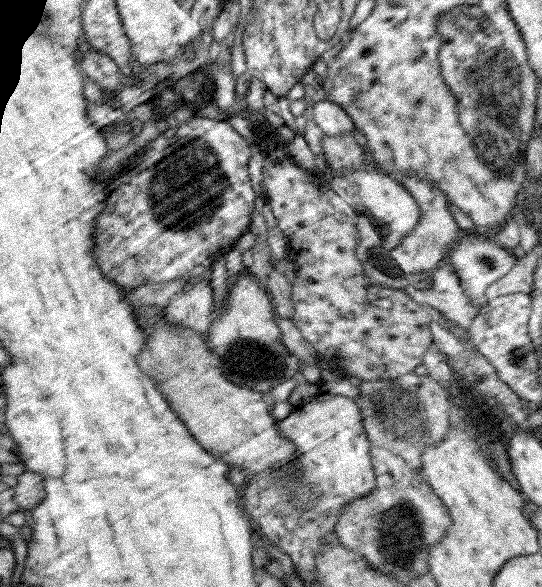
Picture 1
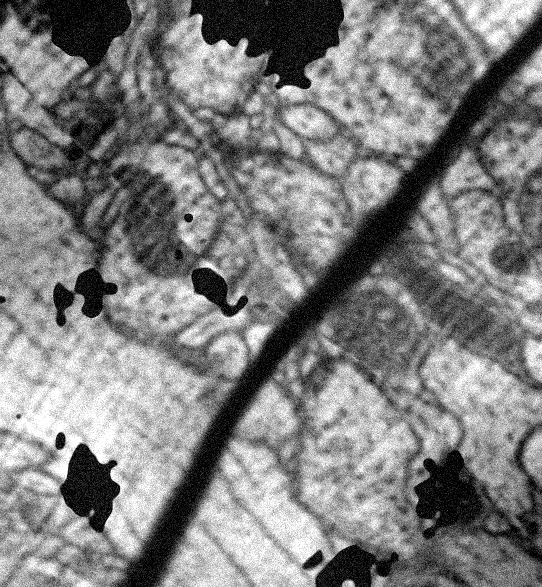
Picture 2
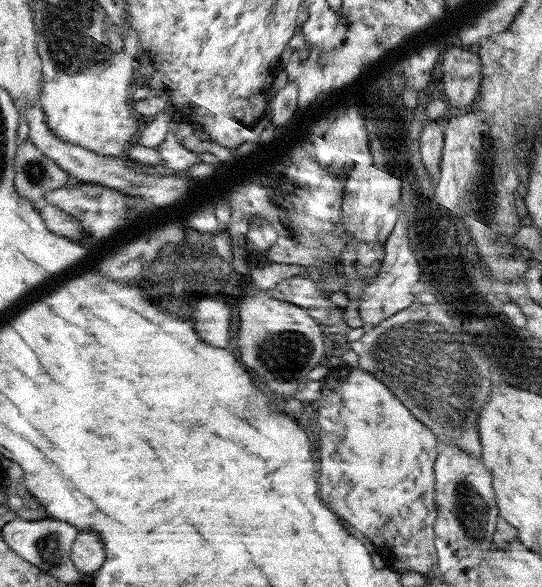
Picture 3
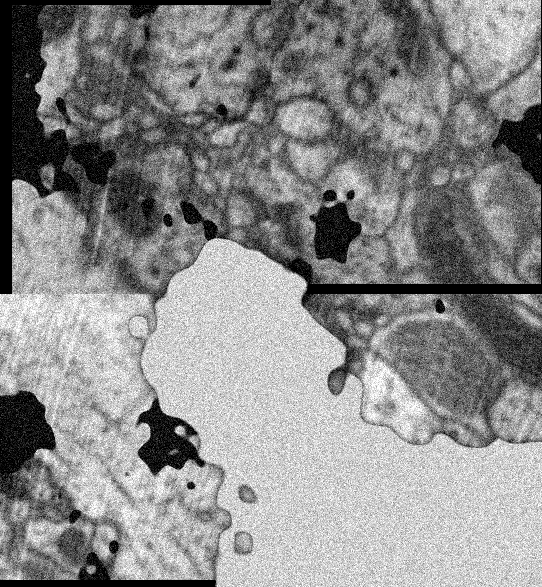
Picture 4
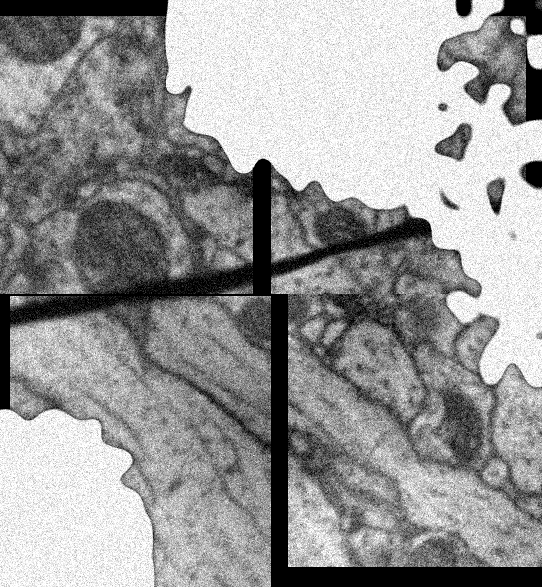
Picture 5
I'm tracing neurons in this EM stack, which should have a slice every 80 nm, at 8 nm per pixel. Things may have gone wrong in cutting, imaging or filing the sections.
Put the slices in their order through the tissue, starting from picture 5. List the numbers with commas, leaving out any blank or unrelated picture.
5, 1, 2, 4, 3

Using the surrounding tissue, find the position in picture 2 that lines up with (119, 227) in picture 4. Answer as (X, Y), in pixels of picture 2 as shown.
(145, 257)

